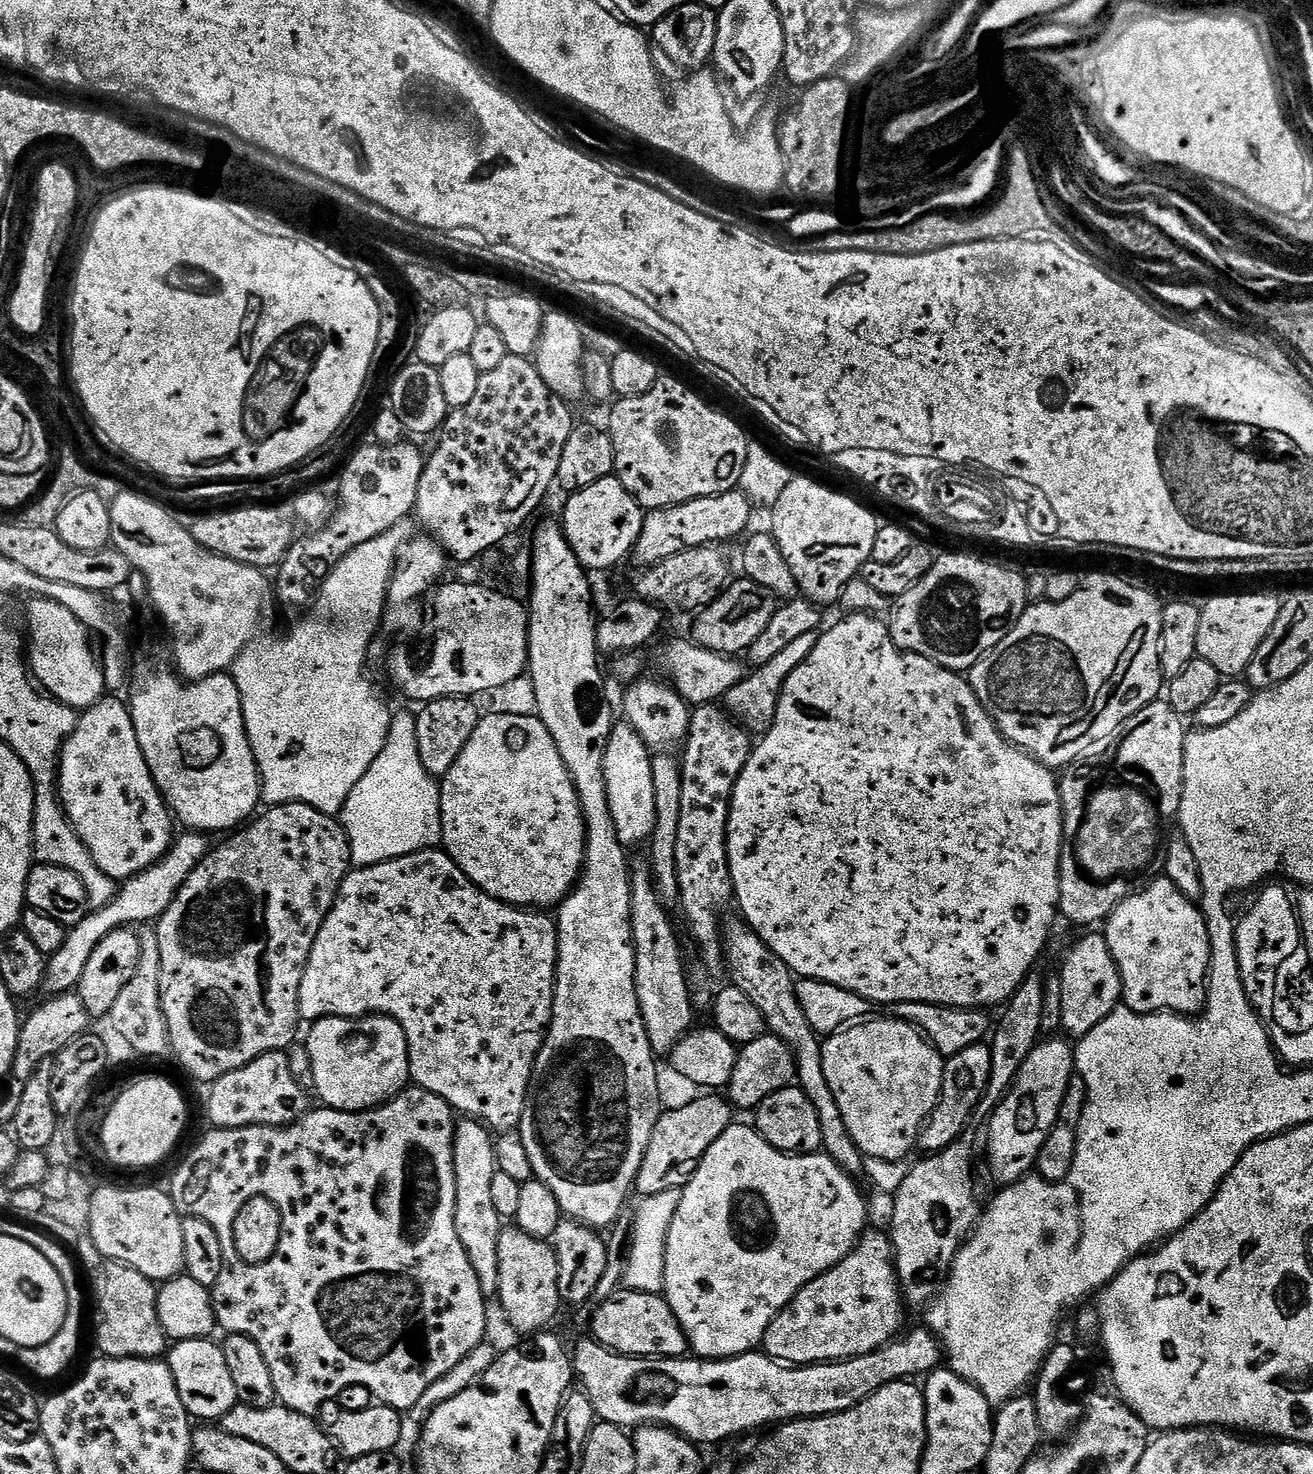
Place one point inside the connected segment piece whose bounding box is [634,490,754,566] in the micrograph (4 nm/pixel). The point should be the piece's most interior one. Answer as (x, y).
(666, 531)

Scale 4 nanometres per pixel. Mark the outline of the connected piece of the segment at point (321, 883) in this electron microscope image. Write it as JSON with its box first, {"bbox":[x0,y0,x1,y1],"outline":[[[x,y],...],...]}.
{"bbox":[154,803,352,1082],"outline":[[[300,803],[277,804],[269,807],[267,811],[265,816],[257,815],[247,826],[233,831],[225,839],[229,839],[225,844],[220,844],[217,848],[215,845],[208,851],[202,862],[198,862],[190,878],[186,878],[174,902],[170,902],[168,909],[154,924],[160,955],[160,1001],[168,1027],[170,1052],[173,1057],[176,1055],[177,1062],[196,1080],[205,1082],[217,1080],[222,1078],[222,1074],[230,1074],[230,1070],[238,1070],[254,1062],[254,1058],[262,1054],[284,1052],[293,1043],[292,1035],[296,1032],[296,1023],[301,1023],[302,1020],[300,1014],[302,974],[306,970],[314,938],[318,938],[318,930],[322,930],[322,922],[334,906],[336,896],[340,893],[340,884],[348,877],[352,864],[344,826],[336,816],[327,816],[309,805]]]}

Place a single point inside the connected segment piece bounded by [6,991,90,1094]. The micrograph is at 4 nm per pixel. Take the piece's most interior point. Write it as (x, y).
(51, 1027)

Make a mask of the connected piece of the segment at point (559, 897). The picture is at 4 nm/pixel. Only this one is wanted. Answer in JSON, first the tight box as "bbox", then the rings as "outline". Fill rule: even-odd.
{"bbox":[439,712,584,910],"outline":[[[496,712],[493,716],[481,715],[474,734],[470,734],[470,742],[466,742],[462,754],[458,754],[458,762],[450,766],[448,773],[439,781],[439,786],[443,851],[447,852],[448,857],[486,894],[490,894],[495,900],[501,900],[504,904],[514,904],[529,910],[552,910],[575,888],[576,881],[580,879],[580,869],[584,867],[584,815],[580,809],[576,787],[566,770],[566,762],[562,762],[562,754],[558,754],[558,746],[554,746],[554,738],[550,738],[550,730],[546,730],[539,716],[519,716],[516,712]]]}

